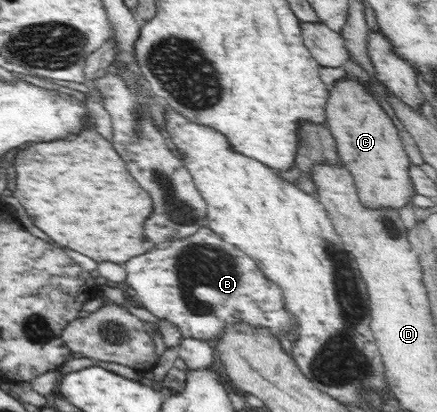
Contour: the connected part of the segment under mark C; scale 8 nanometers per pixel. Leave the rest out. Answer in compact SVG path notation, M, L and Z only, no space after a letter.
M347 75L345 79L339 79L337 83L329 87L329 96L325 109L326 123L328 130L336 143L336 150L339 154L342 165L354 179L358 198L367 209L401 209L416 194L415 186L409 176L409 158L403 148L403 143L397 134L397 128L381 108L379 102L369 93L368 89L361 85L355 78Z

